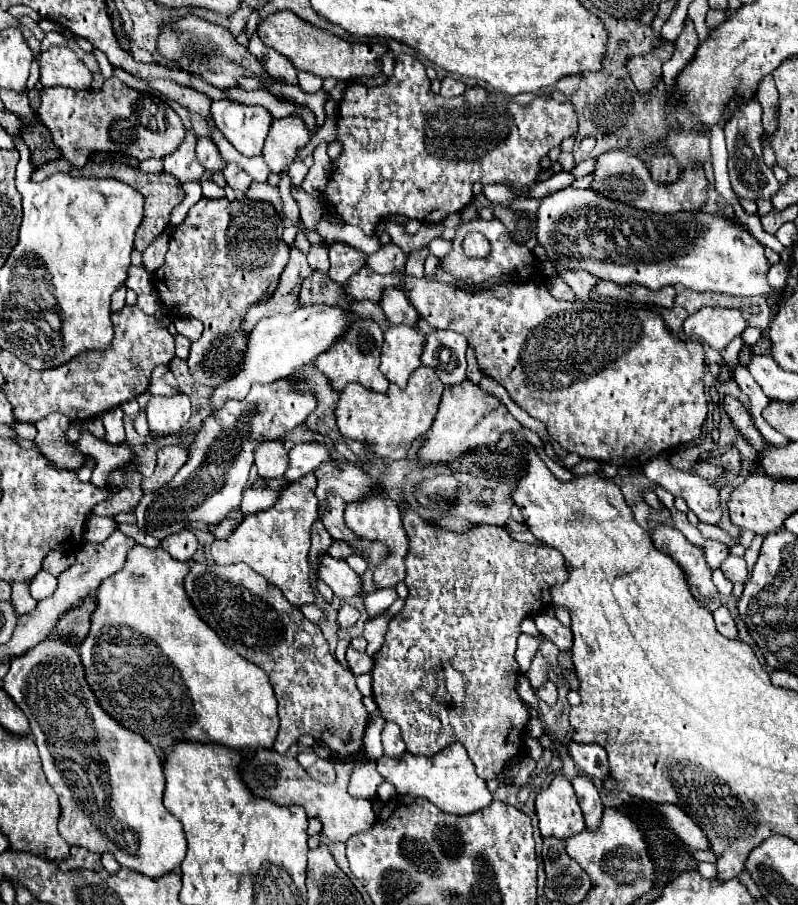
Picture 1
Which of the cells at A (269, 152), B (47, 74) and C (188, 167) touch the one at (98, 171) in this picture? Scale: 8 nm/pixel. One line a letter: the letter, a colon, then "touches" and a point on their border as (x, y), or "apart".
A: apart
B: apart
C: touches (173, 177)

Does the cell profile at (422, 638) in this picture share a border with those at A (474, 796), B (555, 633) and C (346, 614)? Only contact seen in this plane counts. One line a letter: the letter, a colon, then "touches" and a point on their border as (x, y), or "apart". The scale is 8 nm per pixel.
A: touches (445, 748)
B: touches (544, 610)
C: apart

